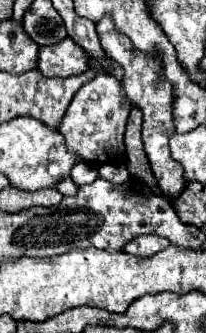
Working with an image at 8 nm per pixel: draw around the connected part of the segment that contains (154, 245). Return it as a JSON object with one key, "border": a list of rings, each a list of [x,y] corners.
{"border":[[[138,235],[136,239],[132,239],[124,251],[130,253],[130,255],[136,255],[136,257],[152,257],[156,255],[158,251],[166,249],[170,245],[168,239],[162,239],[158,235]]]}

